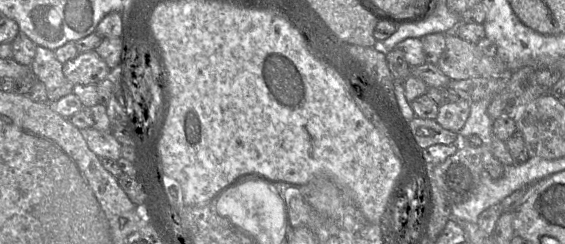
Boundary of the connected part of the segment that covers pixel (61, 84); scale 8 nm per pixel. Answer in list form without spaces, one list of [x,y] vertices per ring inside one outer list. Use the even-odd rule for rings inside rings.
[[[37,46],[30,68],[37,81],[44,84],[47,92],[48,102],[55,102],[60,98],[72,93],[73,84],[64,76],[62,72],[62,63],[57,60],[53,50],[42,46]]]

